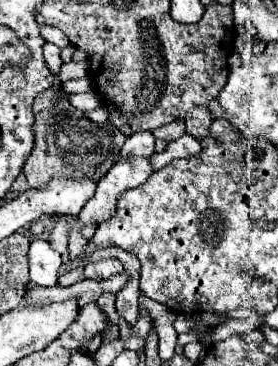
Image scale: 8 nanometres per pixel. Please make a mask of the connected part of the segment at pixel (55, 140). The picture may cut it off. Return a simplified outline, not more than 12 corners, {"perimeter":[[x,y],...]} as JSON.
{"perimeter":[[59,85],[35,97],[31,187],[99,181],[127,137]]}

